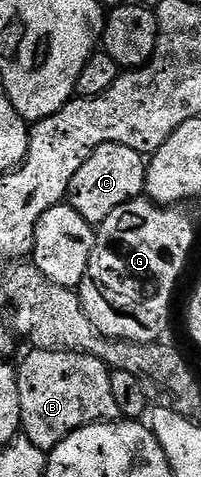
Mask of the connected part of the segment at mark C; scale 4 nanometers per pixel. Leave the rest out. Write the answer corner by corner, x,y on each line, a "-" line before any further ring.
109,143
97,147
93,155
81,163
81,171
77,171
77,175
73,175
73,183
69,183
66,204
71,205
81,219
97,227
109,219
117,207
144,196
146,187
147,161
144,154
133,151
133,147

